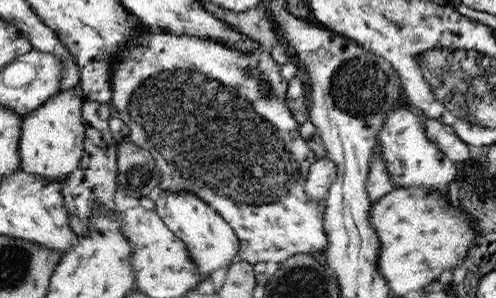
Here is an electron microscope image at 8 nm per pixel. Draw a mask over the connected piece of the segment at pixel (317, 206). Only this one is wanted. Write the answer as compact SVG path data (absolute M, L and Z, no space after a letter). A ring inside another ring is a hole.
M144 27L142 35L138 37L136 43L120 51L116 55L115 64L111 65L111 80L113 82L114 98L111 105L118 110L118 118L124 121L124 124L130 128L130 134L126 138L132 144L140 145L144 150L151 152L155 158L156 165L162 173L162 182L158 189L166 192L182 192L182 194L192 194L199 197L200 200L207 201L209 205L234 229L236 236L239 237L239 256L237 259L246 260L255 265L258 262L276 262L280 264L292 255L300 253L313 253L317 250L325 249L328 246L327 232L324 228L325 219L325 200L312 200L307 196L307 178L310 174L311 164L316 162L317 158L314 152L308 147L306 141L299 133L299 122L292 116L290 110L286 110L286 91L288 82L282 76L280 66L274 63L270 58L268 51L262 51L260 48L252 51L240 51L227 44L222 44L214 39L190 36L190 35L172 35L157 27ZM248 68L258 68L261 71L260 77L250 77L247 74ZM261 80L270 83L270 90L264 93Z

